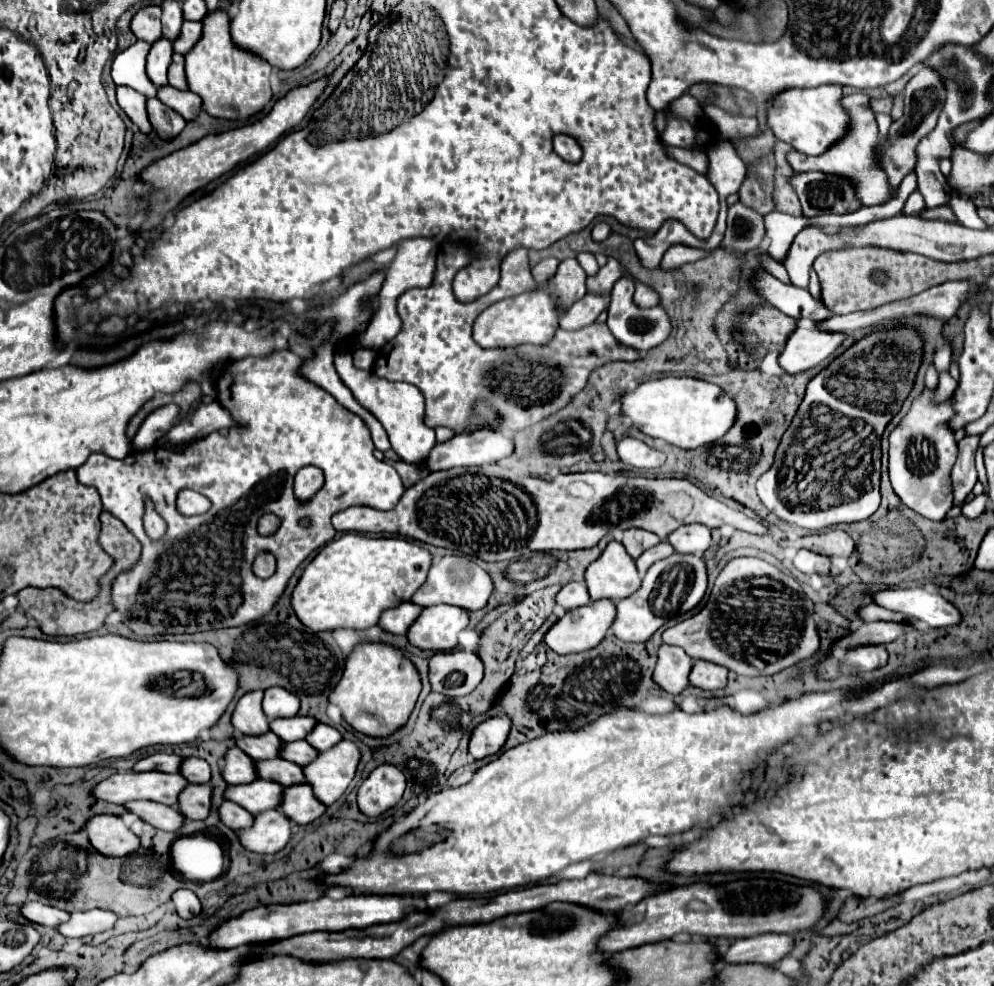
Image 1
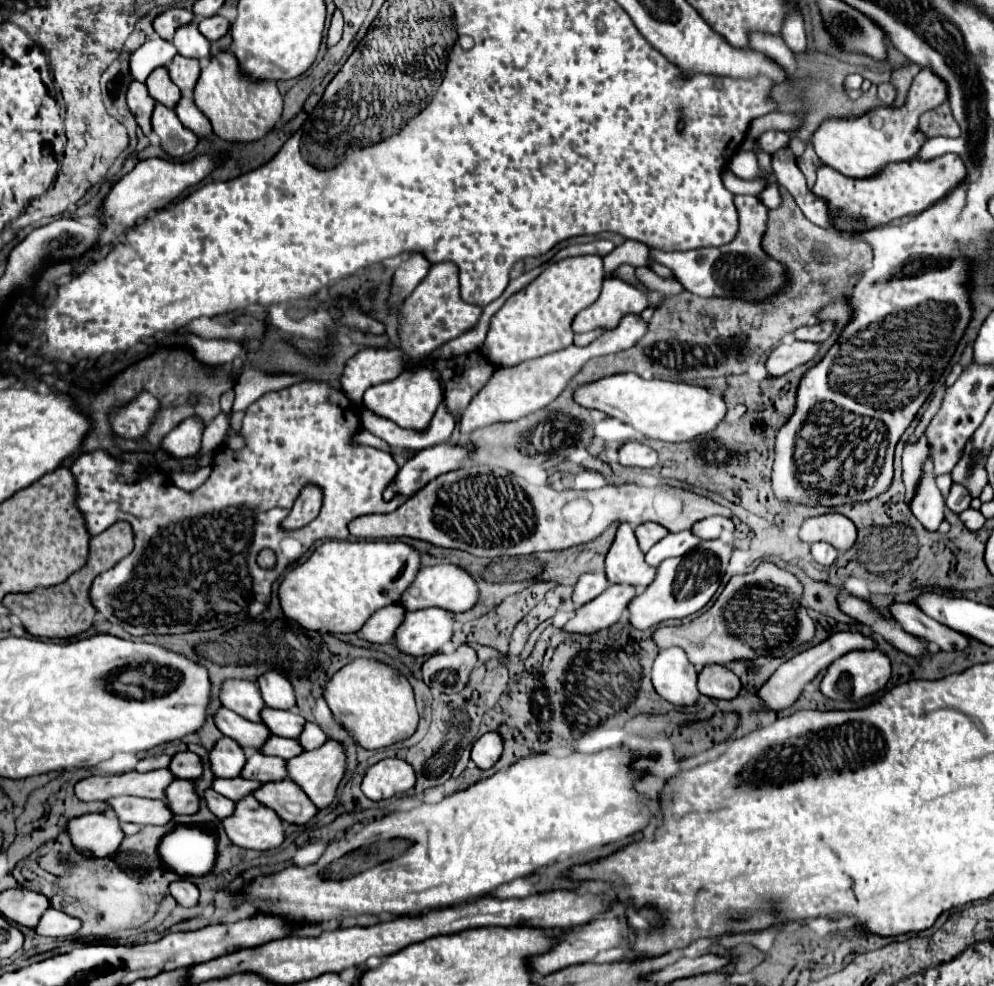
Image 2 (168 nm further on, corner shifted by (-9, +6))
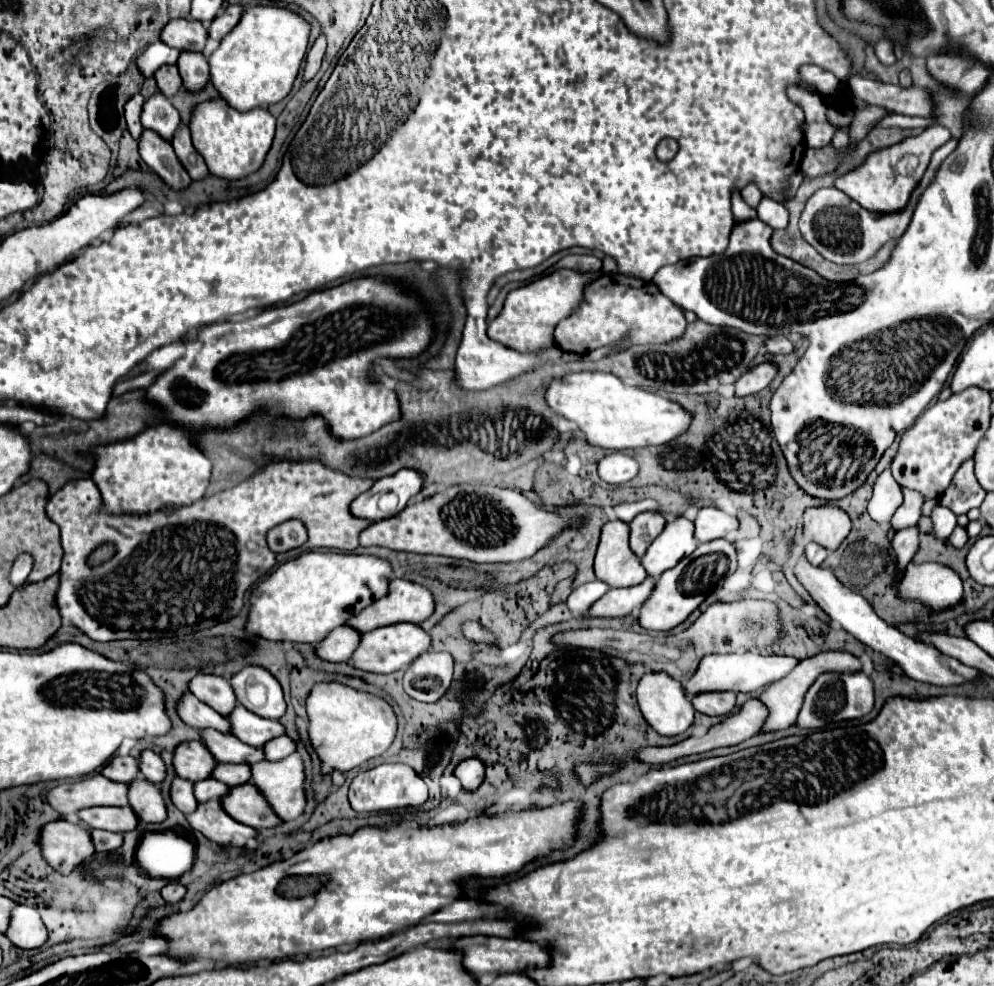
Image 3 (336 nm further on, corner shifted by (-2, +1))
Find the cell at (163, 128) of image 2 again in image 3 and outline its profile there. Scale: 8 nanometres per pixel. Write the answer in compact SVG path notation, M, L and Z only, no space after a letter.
M144 130L140 138L140 158L164 180L172 190L186 190L192 178L174 154L174 148L156 132Z

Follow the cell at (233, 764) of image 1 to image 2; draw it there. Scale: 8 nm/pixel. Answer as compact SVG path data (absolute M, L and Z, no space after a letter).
M223 737L209 753L211 769L217 777L241 777L245 765L245 751L233 739Z

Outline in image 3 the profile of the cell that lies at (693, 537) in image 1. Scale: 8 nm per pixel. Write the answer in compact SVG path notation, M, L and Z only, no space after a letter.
M706 506L706 508L698 510L694 526L696 526L694 538L698 542L710 542L716 538L728 540L728 536L736 534L740 524L738 524L736 516L730 516L730 514L724 514L712 506Z

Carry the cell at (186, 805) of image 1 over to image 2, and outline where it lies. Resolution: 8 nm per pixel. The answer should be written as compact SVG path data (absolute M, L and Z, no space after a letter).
M175 779L167 787L167 805L177 815L193 815L201 807L201 795L197 793L195 781Z

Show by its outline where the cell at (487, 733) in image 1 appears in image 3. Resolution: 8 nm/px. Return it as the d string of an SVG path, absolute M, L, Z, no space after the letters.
M476 758L464 760L454 768L454 776L460 780L464 790L468 790L468 792L478 790L478 786L484 780L484 764L480 760L476 760Z

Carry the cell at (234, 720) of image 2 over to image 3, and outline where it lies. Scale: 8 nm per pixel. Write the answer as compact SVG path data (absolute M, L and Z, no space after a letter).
M190 692L182 694L182 698L176 706L176 712L182 718L182 722L192 726L192 728L214 728L214 730L224 732L224 734L230 732L228 720L224 716L220 716L216 710L212 710L210 706L206 706L204 702L200 702Z

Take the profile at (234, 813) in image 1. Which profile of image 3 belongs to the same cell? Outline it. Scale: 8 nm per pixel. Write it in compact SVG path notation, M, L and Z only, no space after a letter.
M174 778L172 780L172 784L170 784L170 800L184 814L194 812L196 806L198 806L198 802L194 798L192 782L190 780L182 780L182 778Z

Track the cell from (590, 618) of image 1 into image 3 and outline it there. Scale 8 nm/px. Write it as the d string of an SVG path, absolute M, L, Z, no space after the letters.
M648 576L642 584L630 588L610 588L602 600L598 600L590 608L590 616L606 616L606 618L620 618L628 616L632 610L640 608L644 600L648 600L650 592L654 590L654 580Z

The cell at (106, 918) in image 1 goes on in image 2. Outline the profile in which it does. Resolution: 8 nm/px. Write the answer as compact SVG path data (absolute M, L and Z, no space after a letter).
M57 909L45 911L39 925L35 927L35 931L45 937L67 937L67 935L77 933L79 929L81 929L81 919L71 917L63 911L57 911Z

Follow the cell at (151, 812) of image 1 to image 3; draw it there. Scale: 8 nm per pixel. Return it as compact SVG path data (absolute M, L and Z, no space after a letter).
M98 806L98 808L84 808L78 812L78 818L88 828L110 830L110 832L128 832L138 826L138 818L132 808L116 808L116 806Z

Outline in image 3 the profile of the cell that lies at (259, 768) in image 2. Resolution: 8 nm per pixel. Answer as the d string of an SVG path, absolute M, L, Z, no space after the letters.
M216 764L210 776L224 782L226 786L238 786L250 780L250 768L248 764Z

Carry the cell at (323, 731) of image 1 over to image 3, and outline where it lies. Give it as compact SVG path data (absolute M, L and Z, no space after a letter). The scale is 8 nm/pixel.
M278 736L276 740L270 740L270 744L262 746L262 750L266 750L266 760L282 760L296 750L296 744L288 736Z

